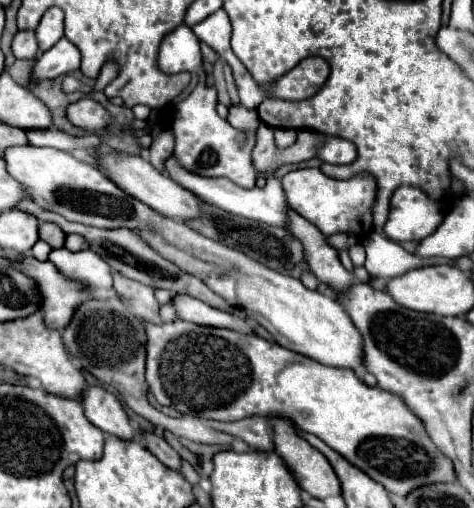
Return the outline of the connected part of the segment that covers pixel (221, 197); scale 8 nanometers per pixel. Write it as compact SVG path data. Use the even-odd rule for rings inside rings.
M169 158L165 162L165 174L171 176L177 184L181 184L183 188L191 190L193 194L197 194L203 202L207 204L213 204L217 208L223 208L225 212L231 212L235 216L243 216L243 218L251 218L251 220L259 220L259 222L265 222L265 224L271 224L271 226L281 226L285 228L285 208L289 206L285 196L283 196L283 188L281 188L281 182L277 178L273 178L273 172L267 172L267 184L263 188L251 188L251 190L245 190L245 188L239 188L235 186L231 180L227 178L203 178L203 176L197 176L197 174L191 174L187 172L185 168L181 168L177 164L175 158Z

